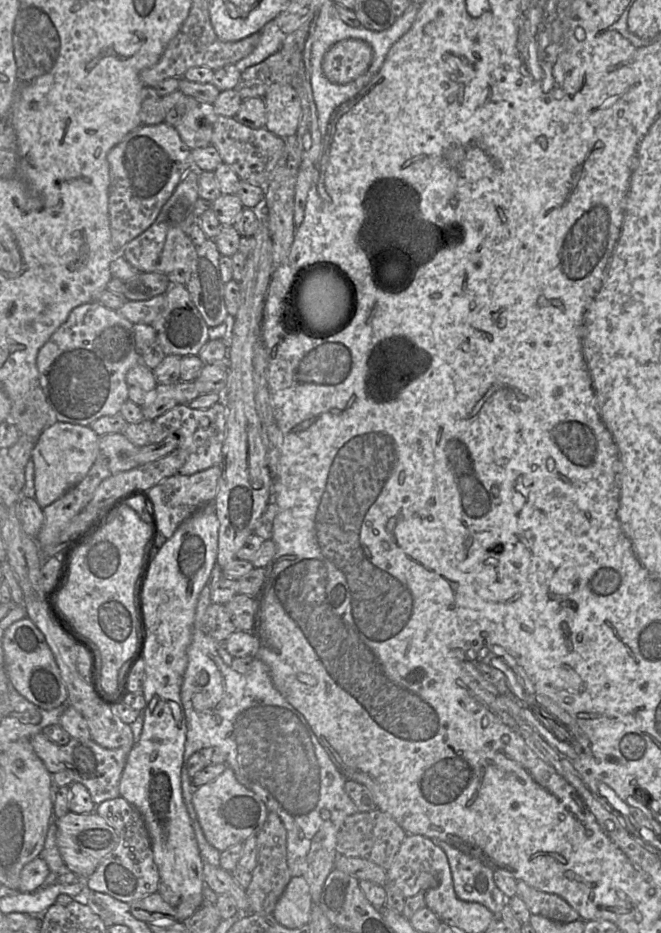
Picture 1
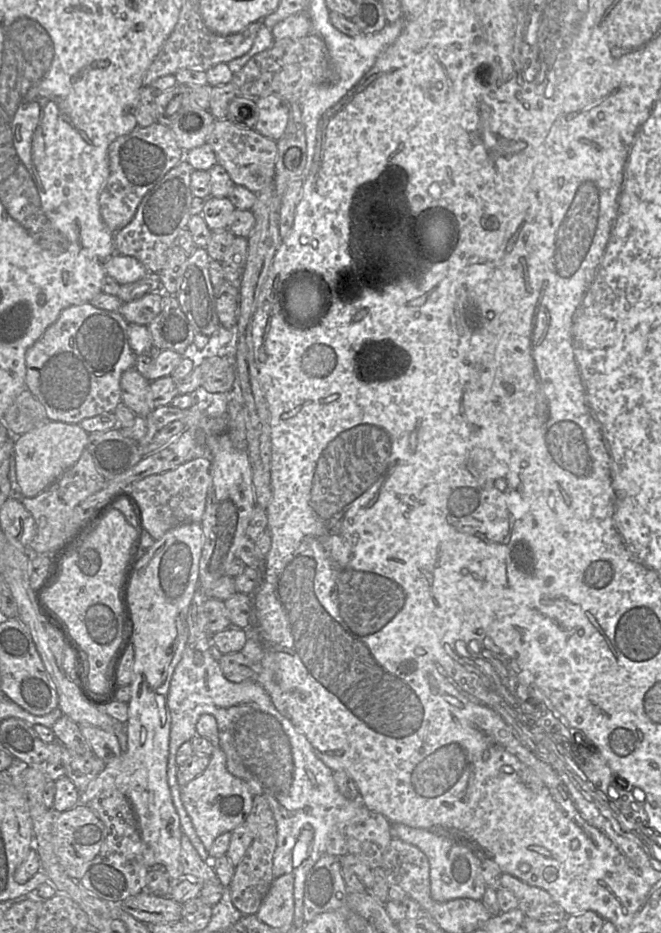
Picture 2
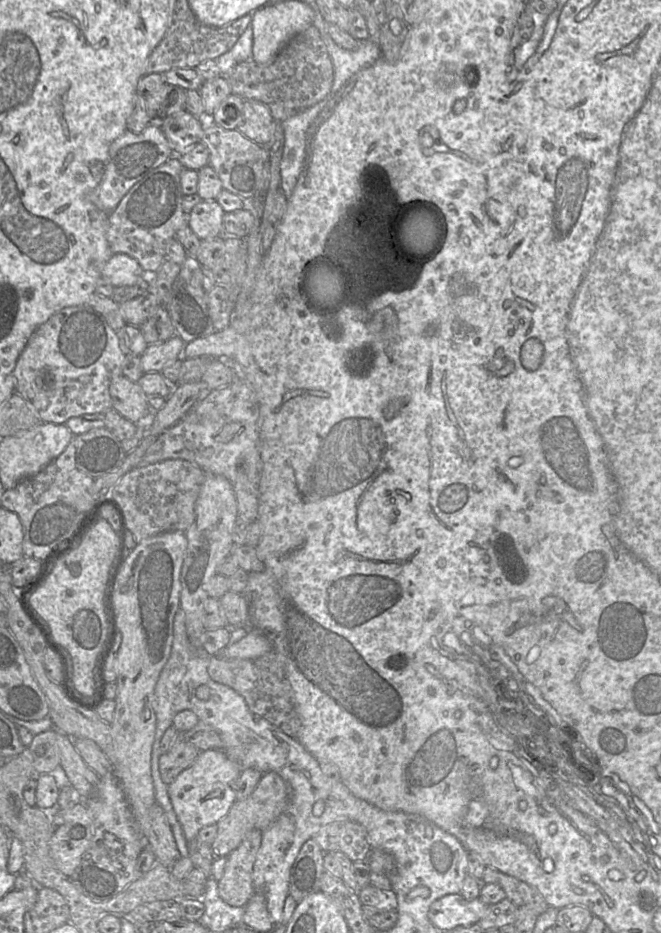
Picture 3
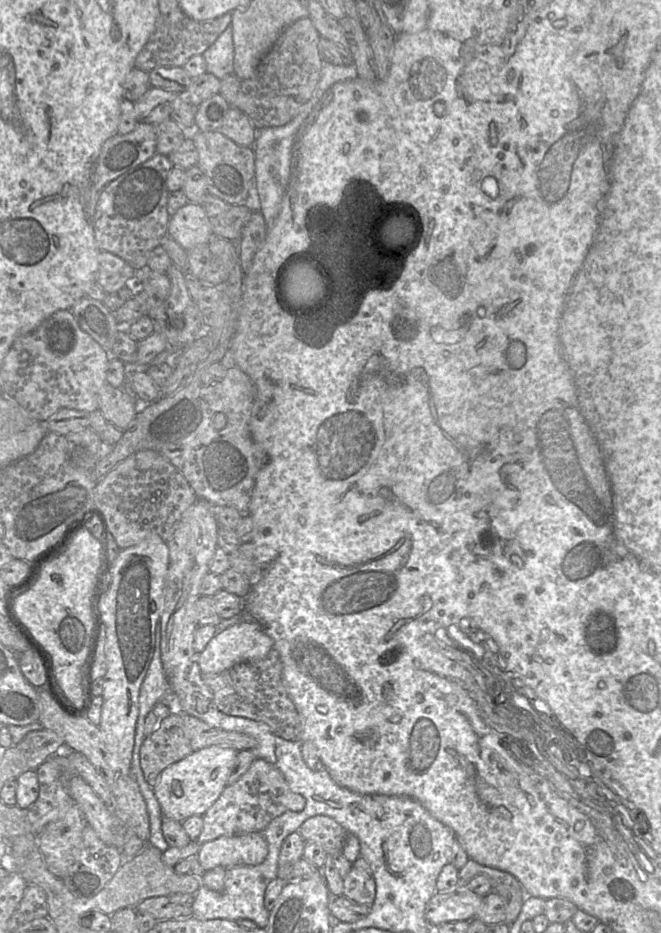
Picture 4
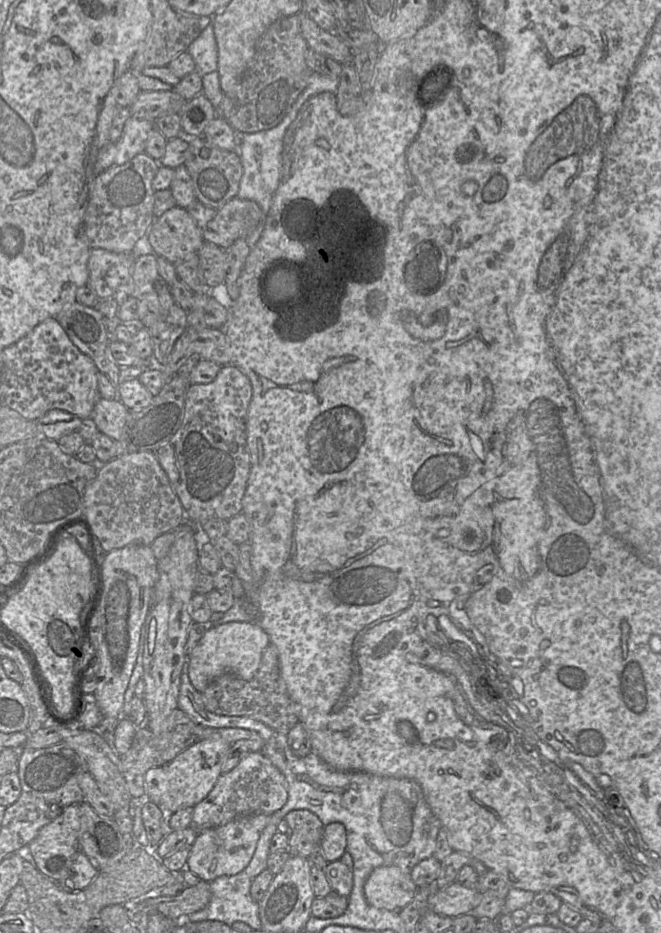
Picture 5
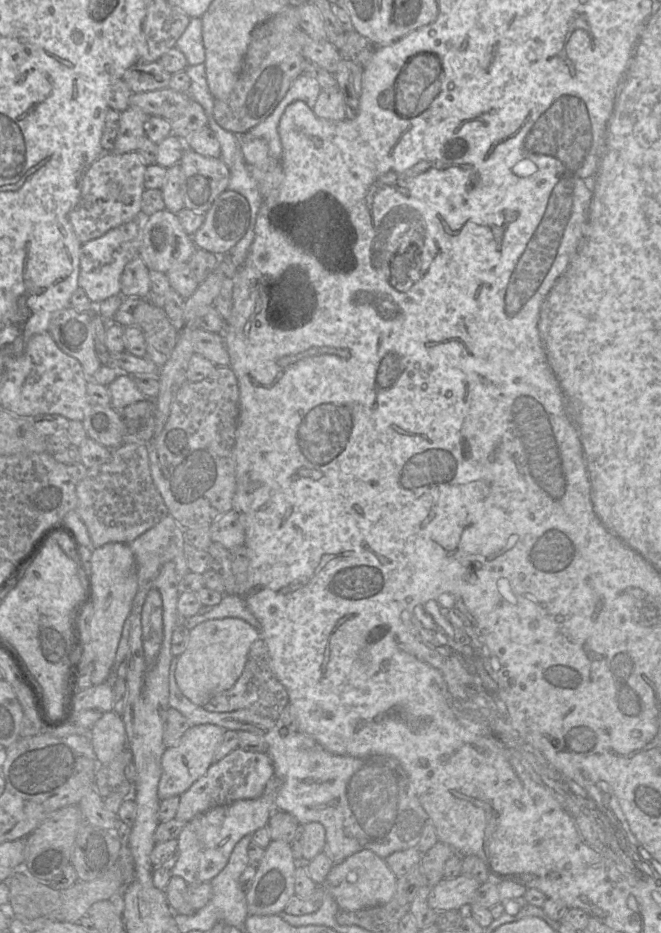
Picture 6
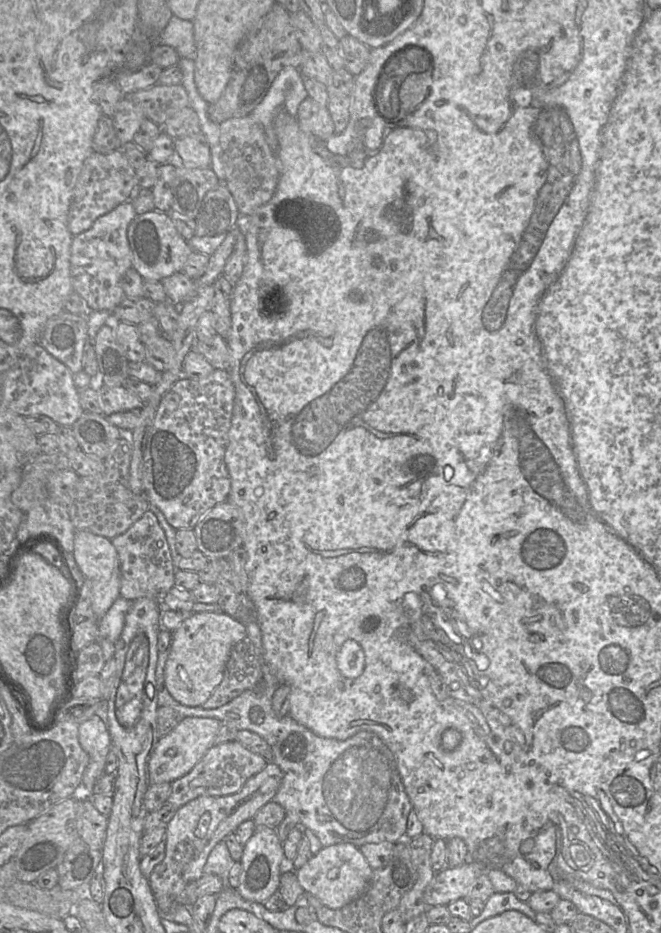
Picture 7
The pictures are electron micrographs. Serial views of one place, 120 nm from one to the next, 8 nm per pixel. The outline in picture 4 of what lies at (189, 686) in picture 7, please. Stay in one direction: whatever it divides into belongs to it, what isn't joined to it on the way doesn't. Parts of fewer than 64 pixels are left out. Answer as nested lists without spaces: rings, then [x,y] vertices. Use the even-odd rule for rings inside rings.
[[[244,620],[217,632],[196,661],[203,676],[214,675],[239,663],[260,661],[272,648],[272,639],[253,621]]]

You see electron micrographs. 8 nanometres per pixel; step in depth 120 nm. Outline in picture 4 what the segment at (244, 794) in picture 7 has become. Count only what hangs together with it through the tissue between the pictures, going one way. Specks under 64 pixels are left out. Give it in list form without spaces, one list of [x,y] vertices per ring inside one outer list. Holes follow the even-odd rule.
[[[261,832],[220,837],[200,845],[196,854],[205,872],[216,867],[226,869],[248,865],[254,866],[266,858],[268,846]]]

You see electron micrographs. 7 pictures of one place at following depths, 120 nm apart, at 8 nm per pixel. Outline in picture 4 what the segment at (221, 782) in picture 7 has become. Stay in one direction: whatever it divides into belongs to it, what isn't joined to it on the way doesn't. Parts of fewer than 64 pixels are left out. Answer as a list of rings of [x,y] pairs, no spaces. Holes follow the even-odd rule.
[[[256,758],[234,784],[225,787],[220,797],[202,816],[203,828],[197,841],[203,844],[223,836],[262,832],[274,818],[284,812],[301,811],[304,807],[304,797],[291,791],[283,774],[266,760]]]

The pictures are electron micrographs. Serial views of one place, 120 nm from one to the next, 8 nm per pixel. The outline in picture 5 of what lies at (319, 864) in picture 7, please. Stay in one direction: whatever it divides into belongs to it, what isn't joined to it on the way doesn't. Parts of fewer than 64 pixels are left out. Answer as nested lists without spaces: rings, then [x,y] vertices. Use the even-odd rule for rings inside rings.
[[[380,866],[375,868],[367,878],[363,891],[367,902],[385,910],[400,910],[407,906],[413,899],[418,886],[412,881],[410,875],[404,874],[396,866]]]

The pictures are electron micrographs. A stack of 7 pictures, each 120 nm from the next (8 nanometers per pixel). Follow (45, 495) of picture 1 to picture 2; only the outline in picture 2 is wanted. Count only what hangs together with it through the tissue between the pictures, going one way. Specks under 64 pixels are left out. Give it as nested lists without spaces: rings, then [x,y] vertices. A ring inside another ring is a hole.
[[[48,421],[14,438],[13,464],[23,497],[35,497],[72,467],[83,453],[89,434],[79,424]]]

